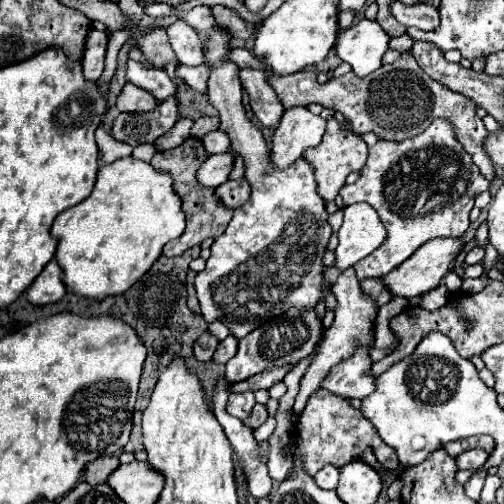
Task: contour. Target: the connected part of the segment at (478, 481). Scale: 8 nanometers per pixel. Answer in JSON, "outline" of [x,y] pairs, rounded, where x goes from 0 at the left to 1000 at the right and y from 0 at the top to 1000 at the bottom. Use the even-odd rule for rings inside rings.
{"outline":[[[952,937],[952,940],[937,944],[937,948],[921,960],[921,972],[925,972],[925,980],[929,980],[937,992],[948,992],[948,988],[952,988],[952,976],[956,976],[956,964],[960,964],[960,948],[964,948],[964,937]]]}

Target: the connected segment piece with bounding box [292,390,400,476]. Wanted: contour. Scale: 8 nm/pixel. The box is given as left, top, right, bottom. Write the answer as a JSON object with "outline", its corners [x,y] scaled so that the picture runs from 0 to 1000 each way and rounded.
{"outline":[[[651,774],[623,778],[619,790],[611,794],[607,810],[591,825],[591,837],[579,853],[579,901],[595,901],[603,909],[607,940],[623,944],[635,929],[643,929],[643,921],[659,921],[671,929],[690,917],[702,917],[714,909],[714,901],[726,889],[738,889],[750,917],[766,933],[780,935],[794,921],[786,893],[774,889],[770,881],[762,881],[746,865],[746,849],[738,849],[738,841],[730,841],[730,833],[722,833],[722,825],[714,825],[714,813],[698,810],[687,790],[667,786]]]}

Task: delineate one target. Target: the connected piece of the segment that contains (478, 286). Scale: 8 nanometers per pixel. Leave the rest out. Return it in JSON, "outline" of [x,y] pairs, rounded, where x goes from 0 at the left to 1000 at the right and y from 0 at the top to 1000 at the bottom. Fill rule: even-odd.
{"outline":[[[960,548],[917,560],[917,575],[921,575],[921,579],[933,579],[933,583],[948,583],[960,567],[964,567],[964,552],[960,552]]]}

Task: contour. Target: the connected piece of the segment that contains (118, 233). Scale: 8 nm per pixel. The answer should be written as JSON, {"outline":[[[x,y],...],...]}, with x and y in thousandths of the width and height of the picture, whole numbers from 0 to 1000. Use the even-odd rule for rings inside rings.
{"outline":[[[262,310],[210,325],[194,337],[183,385],[159,405],[111,429],[99,464],[115,476],[107,504],[107,516],[115,524],[103,516],[83,536],[83,544],[63,560],[63,567],[56,571],[56,599],[60,603],[115,599],[131,583],[131,571],[151,587],[187,595],[246,583],[298,536],[298,528],[321,504],[325,484],[353,472],[365,460],[365,448],[369,448],[365,421],[357,413],[357,393],[341,381],[341,353],[333,353],[325,341],[310,341],[290,321],[266,317]]]}

